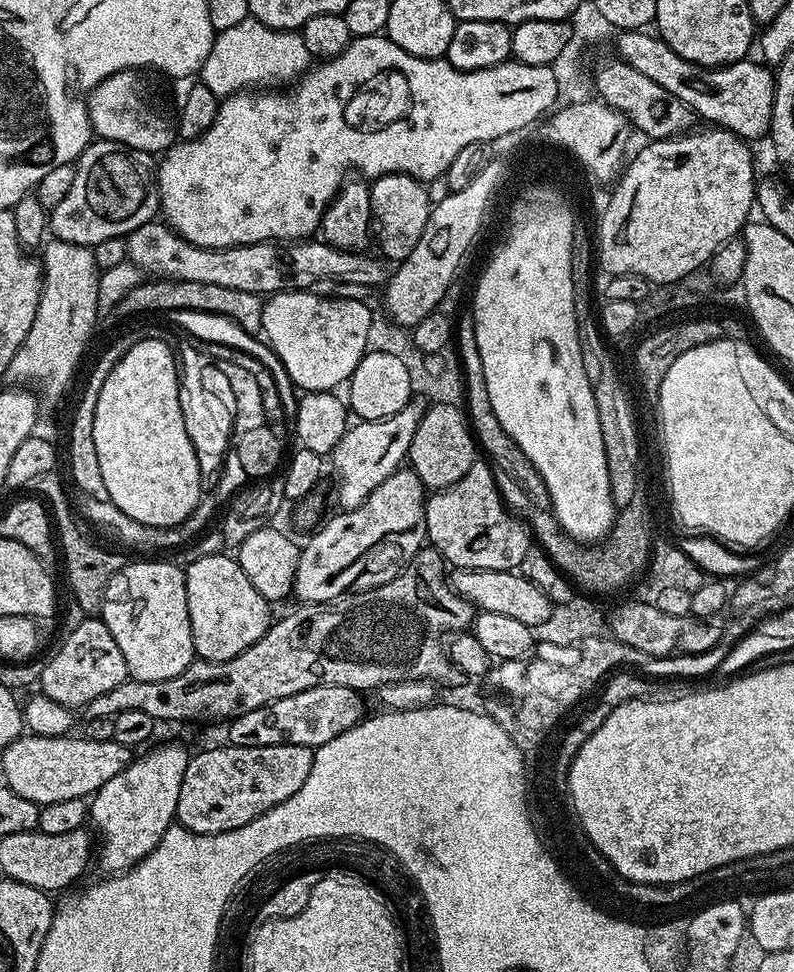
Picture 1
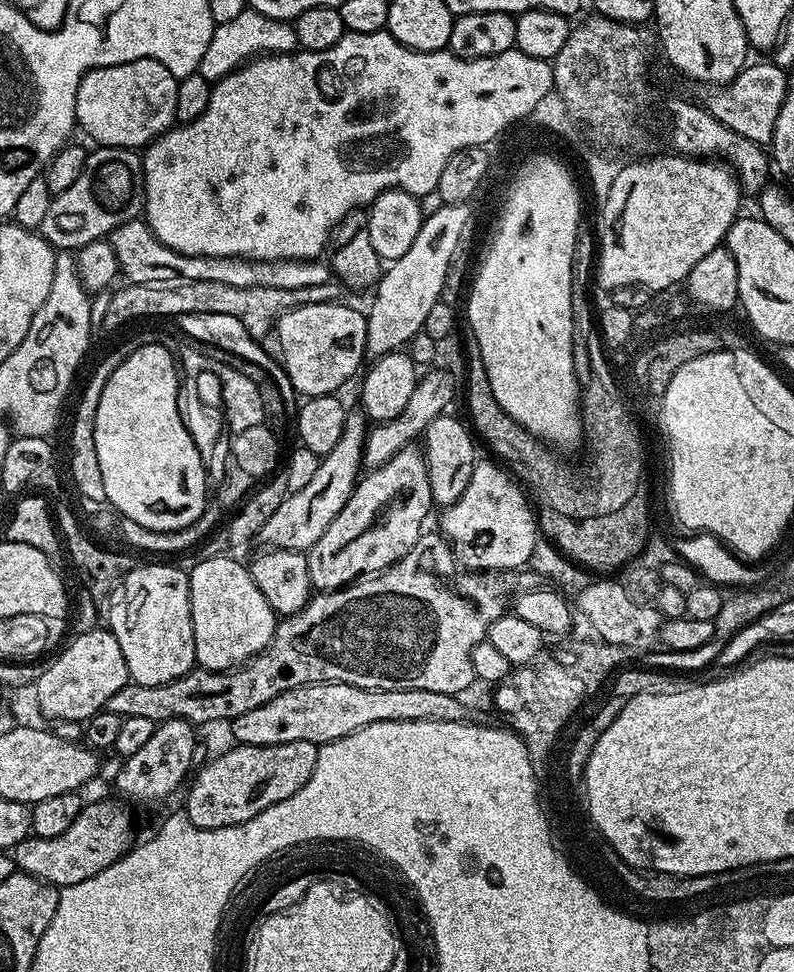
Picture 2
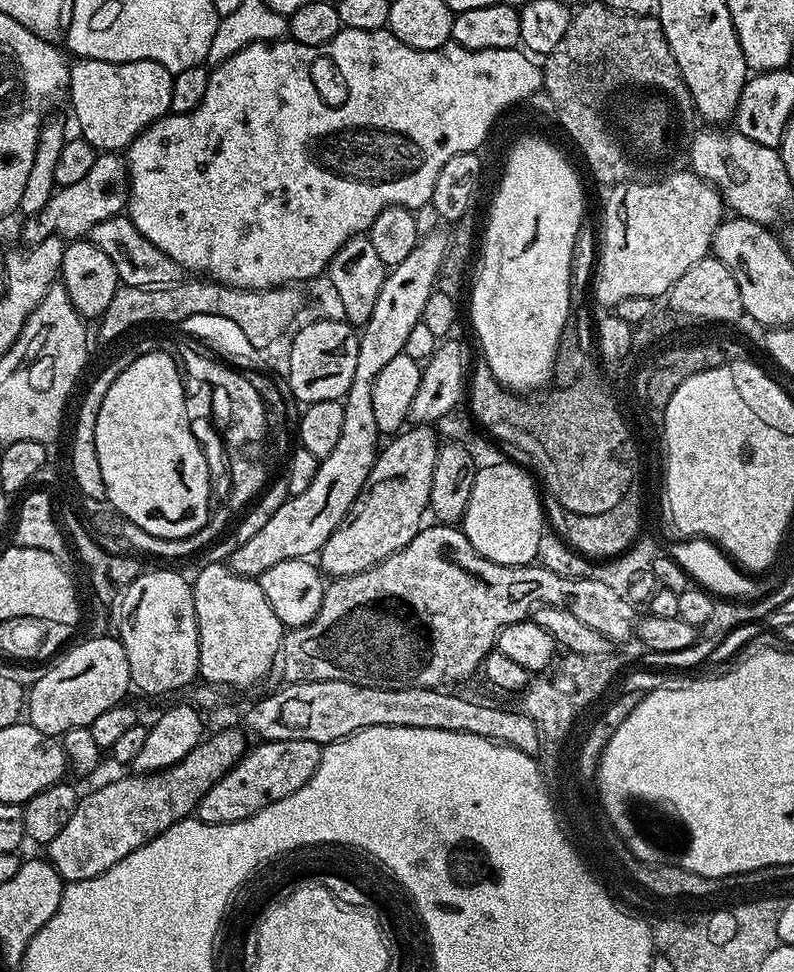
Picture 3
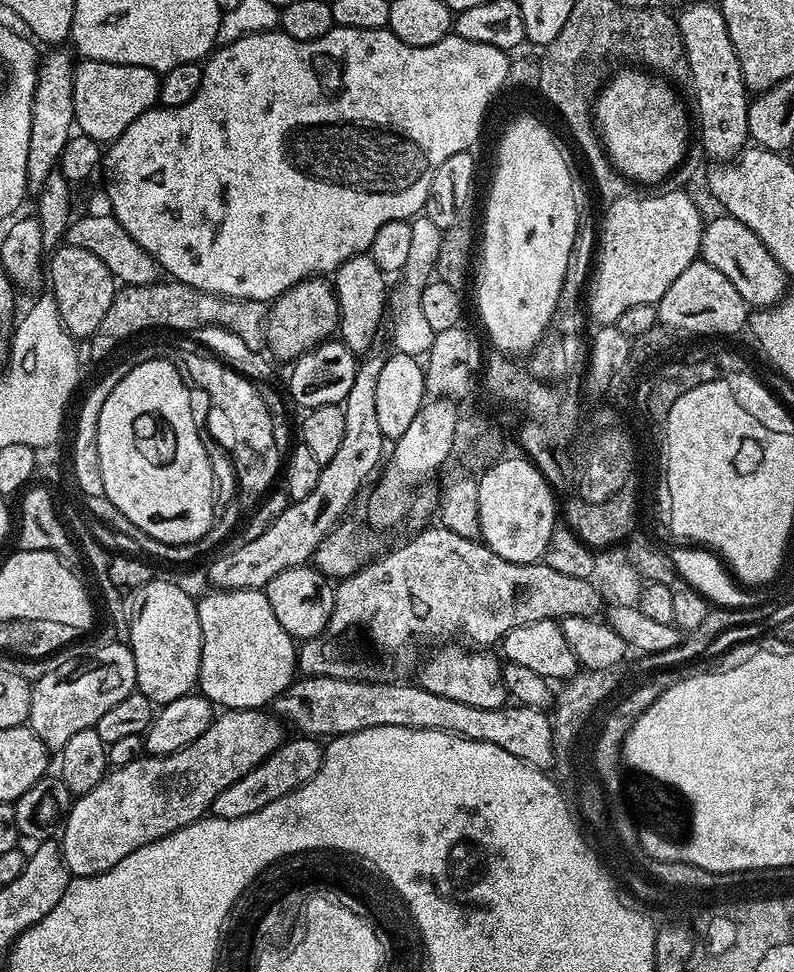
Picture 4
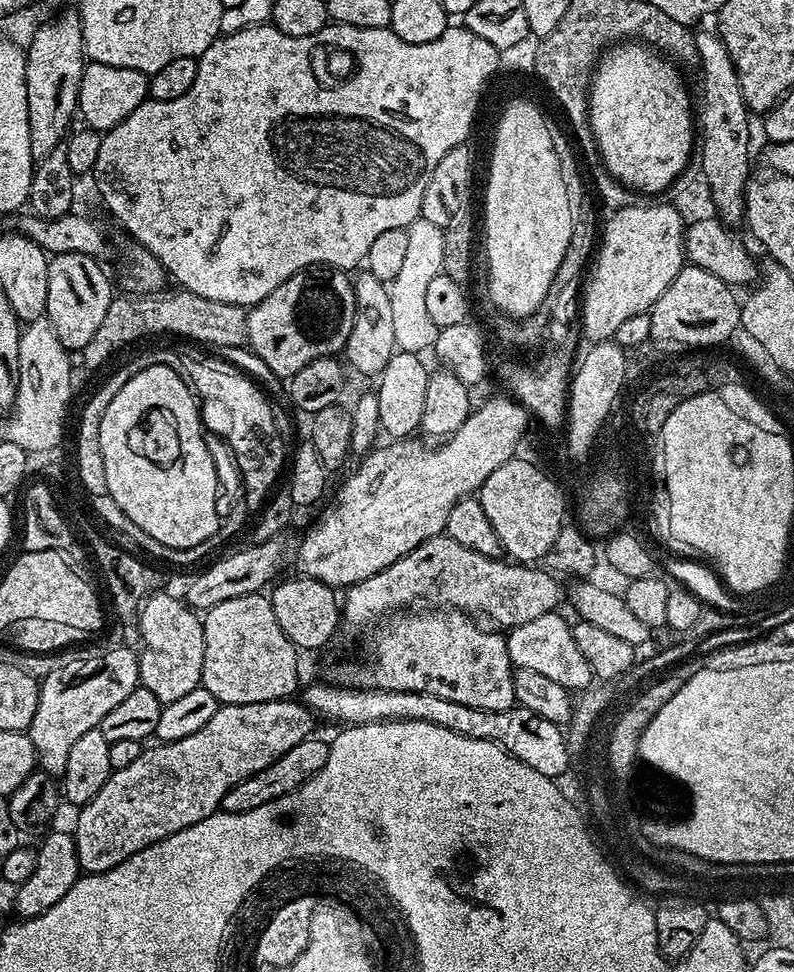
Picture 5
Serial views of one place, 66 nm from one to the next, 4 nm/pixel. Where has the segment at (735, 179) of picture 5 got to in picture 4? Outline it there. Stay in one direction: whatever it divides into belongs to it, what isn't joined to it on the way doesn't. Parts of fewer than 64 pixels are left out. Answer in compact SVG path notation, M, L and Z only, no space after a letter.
M715 3L712 4L688 4L681 12L678 12L678 27L680 29L680 37L684 43L684 53L686 54L686 62L690 62L690 70L692 71L692 87L691 91L696 92L696 112L694 108L694 116L700 119L700 144L704 147L704 152L708 156L713 156L711 159L716 162L731 162L744 151L749 143L750 137L748 134L748 102L750 93L748 87L744 85L742 78L742 70L738 62L738 54L734 50L734 42L730 42L730 34L726 30L726 22L724 16L720 13L719 7Z

